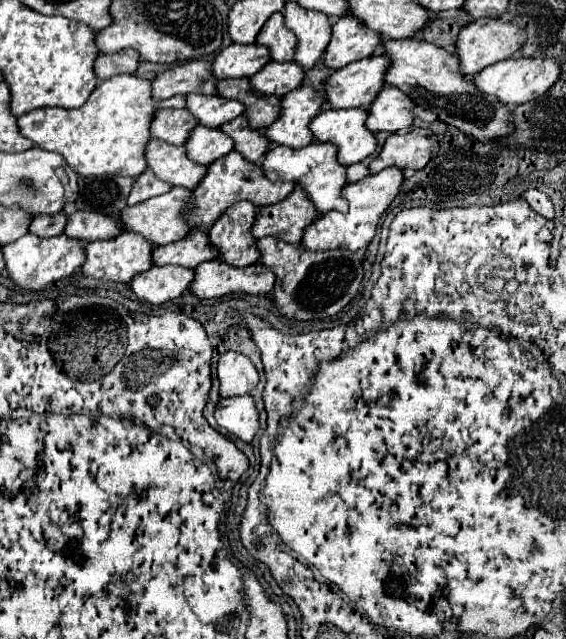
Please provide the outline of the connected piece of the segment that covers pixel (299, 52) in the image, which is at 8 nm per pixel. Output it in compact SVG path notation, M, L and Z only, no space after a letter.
M287 2L283 10L285 26L295 34L295 62L309 72L315 62L323 56L327 42L331 40L329 18L321 12L305 10L295 2Z

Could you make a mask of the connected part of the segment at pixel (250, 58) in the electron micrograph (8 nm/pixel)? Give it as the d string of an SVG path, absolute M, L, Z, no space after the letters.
M231 44L221 50L211 62L211 74L217 80L223 78L249 78L259 72L269 62L269 52L265 46Z

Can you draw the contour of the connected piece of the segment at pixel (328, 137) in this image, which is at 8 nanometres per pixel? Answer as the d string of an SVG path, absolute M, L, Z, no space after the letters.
M365 108L325 110L311 120L309 128L313 132L313 140L337 144L339 164L351 166L363 162L377 148L373 132L365 128L365 118Z

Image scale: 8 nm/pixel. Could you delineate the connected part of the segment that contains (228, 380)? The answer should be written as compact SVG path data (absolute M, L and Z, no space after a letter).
M225 352L217 364L217 376L221 382L221 398L245 396L259 384L259 372L253 362L239 352Z

